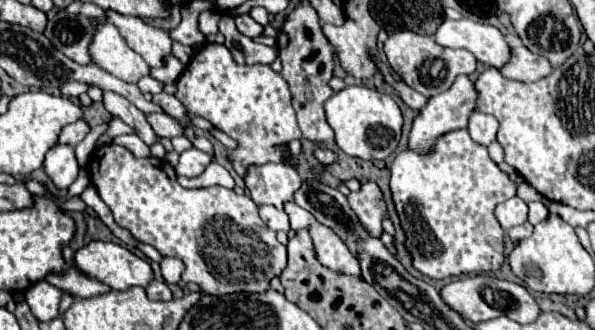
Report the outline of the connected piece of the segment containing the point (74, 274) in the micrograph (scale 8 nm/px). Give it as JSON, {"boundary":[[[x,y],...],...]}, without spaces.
{"boundary":[[[63,247],[63,259],[65,263],[69,265],[65,273],[51,273],[47,275],[45,281],[49,281],[53,287],[59,287],[61,291],[73,295],[73,297],[95,297],[95,295],[101,295],[101,293],[107,293],[111,291],[105,283],[93,279],[93,277],[87,277],[85,273],[81,273],[77,267],[75,267],[75,261],[73,261],[75,253],[71,247]]]}

